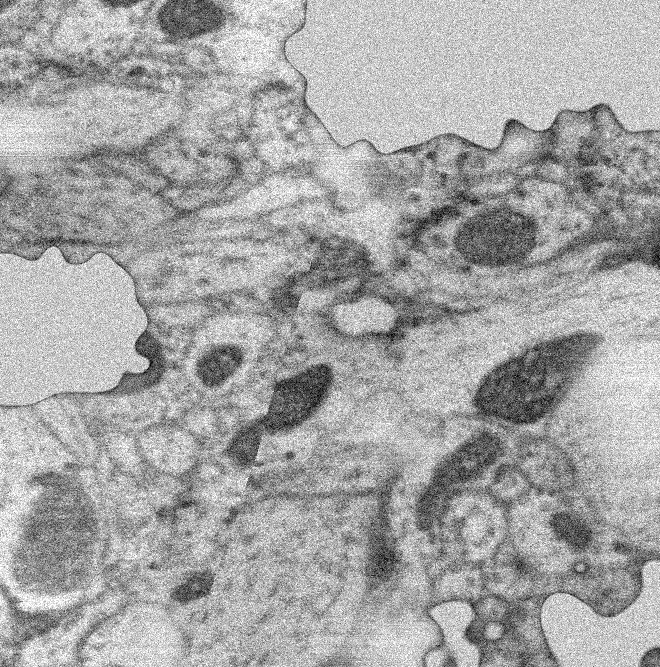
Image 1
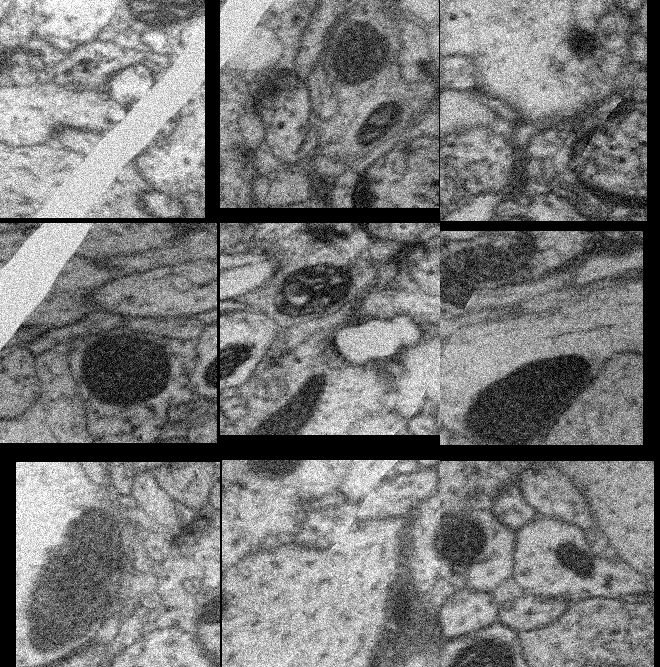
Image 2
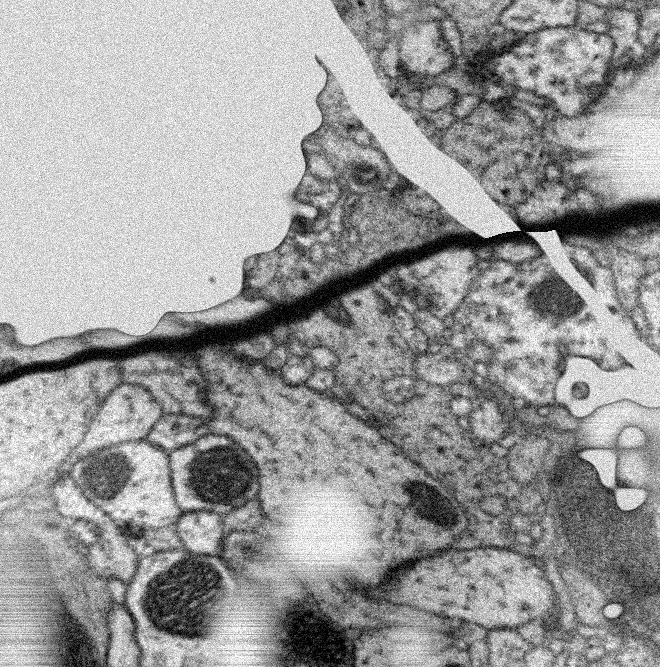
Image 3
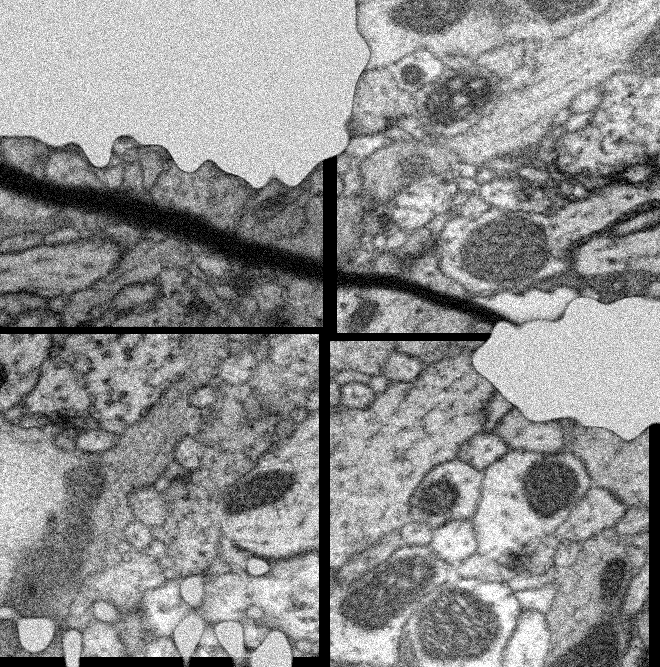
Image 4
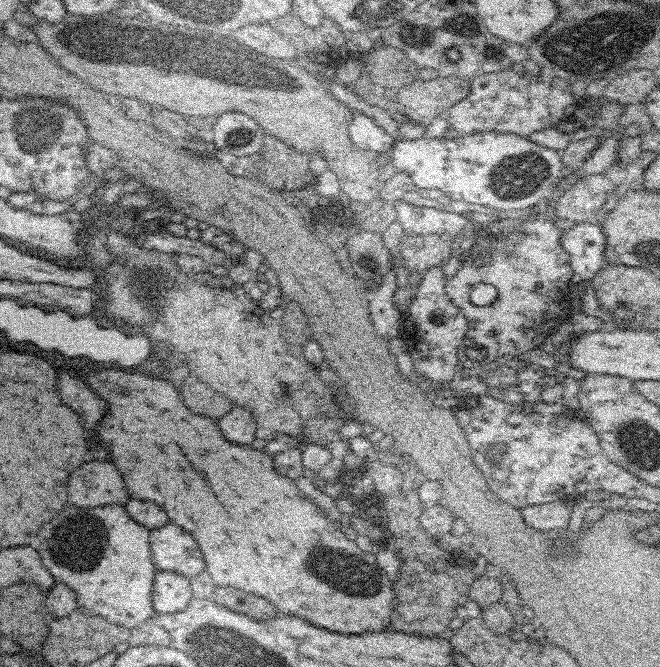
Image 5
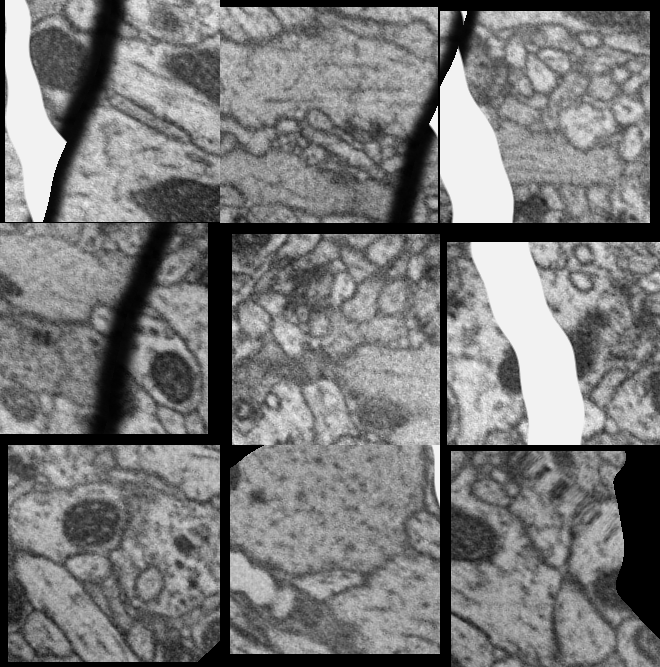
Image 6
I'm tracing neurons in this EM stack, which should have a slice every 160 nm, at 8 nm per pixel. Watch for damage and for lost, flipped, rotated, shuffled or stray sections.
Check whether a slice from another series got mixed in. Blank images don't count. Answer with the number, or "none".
none

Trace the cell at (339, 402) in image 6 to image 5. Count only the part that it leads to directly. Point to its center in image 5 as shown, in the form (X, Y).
(555, 515)

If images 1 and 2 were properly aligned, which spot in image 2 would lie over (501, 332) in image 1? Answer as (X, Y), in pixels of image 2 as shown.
(492, 348)

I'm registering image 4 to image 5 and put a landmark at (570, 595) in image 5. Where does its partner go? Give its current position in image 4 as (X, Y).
(66, 527)

